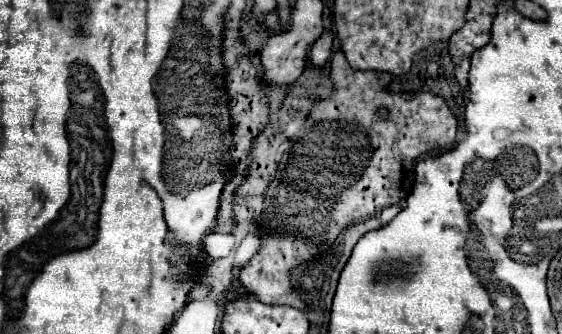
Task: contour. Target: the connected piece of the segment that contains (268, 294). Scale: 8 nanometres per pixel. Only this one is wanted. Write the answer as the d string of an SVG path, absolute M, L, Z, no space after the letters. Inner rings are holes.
M342 51L334 53L334 57L332 57L332 81L334 81L334 85L336 85L336 91L334 91L334 95L332 95L330 99L320 101L320 103L314 105L314 109L312 109L308 121L306 121L304 127L296 133L296 137L294 137L294 141L292 141L290 153L286 155L286 159L282 159L282 163L280 163L280 167L278 167L278 177L270 183L270 187L268 187L268 191L266 191L266 199L264 199L264 209L266 209L266 211L262 211L262 215L260 215L262 247L260 247L260 251L242 267L242 271L240 271L240 275L238 275L240 283L242 283L256 299L260 299L262 303L302 303L302 301L300 301L300 293L290 285L290 271L292 271L294 267L306 263L306 261L312 259L314 255L322 253L324 249L328 249L328 247L334 243L334 239L340 235L340 233L324 233L324 231L342 231L344 227L348 227L348 225L354 223L354 221L362 221L362 219L366 219L366 217L378 215L378 213L382 211L382 207L400 203L400 201L410 193L410 187L412 187L412 183L414 183L414 159L416 159L418 155L422 155L422 153L434 149L434 147L448 147L448 145L454 143L456 131L458 131L458 123L456 123L456 117L452 115L450 107L446 105L446 101L444 101L440 95L427 91L408 93L407 95L406 93L390 93L390 91L386 91L386 85L390 83L390 79L392 79L392 77L390 77L388 73L380 73L380 77L378 77L376 71L356 71L356 69L352 69L352 67L348 65L348 61L346 61L346 57L344 57ZM380 105L388 107L388 117L386 117L386 119L380 117L380 113L378 113Z

